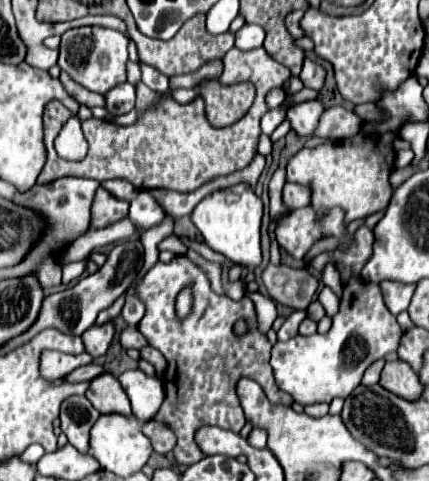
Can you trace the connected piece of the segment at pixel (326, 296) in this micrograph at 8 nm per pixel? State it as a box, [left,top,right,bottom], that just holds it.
[317,286,339,316]

